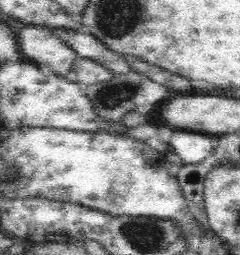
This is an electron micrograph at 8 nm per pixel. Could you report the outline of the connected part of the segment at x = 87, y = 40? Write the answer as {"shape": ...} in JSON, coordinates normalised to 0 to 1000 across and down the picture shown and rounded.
{"shape":[[[188,98],[213,133],[250,149],[279,180],[338,227],[367,227],[438,259],[438,267],[488,290],[513,290],[546,275],[525,231],[500,212],[454,196],[417,153],[396,149],[363,118],[279,114],[279,106],[221,106]]]}

